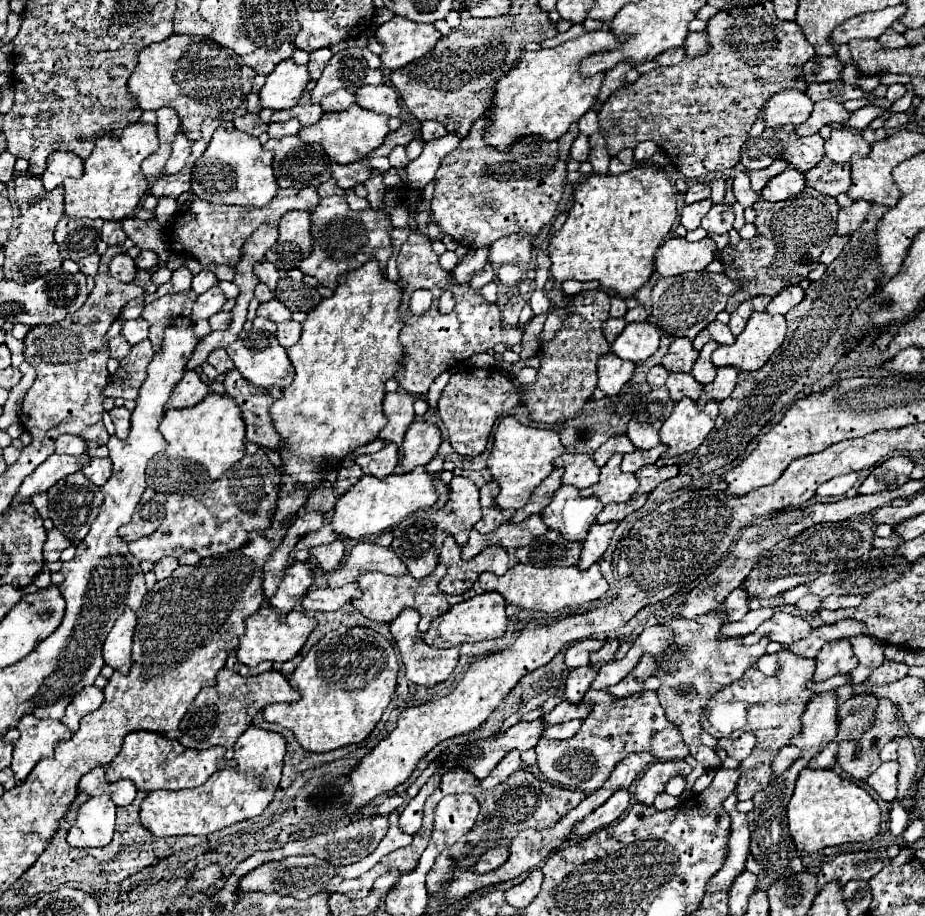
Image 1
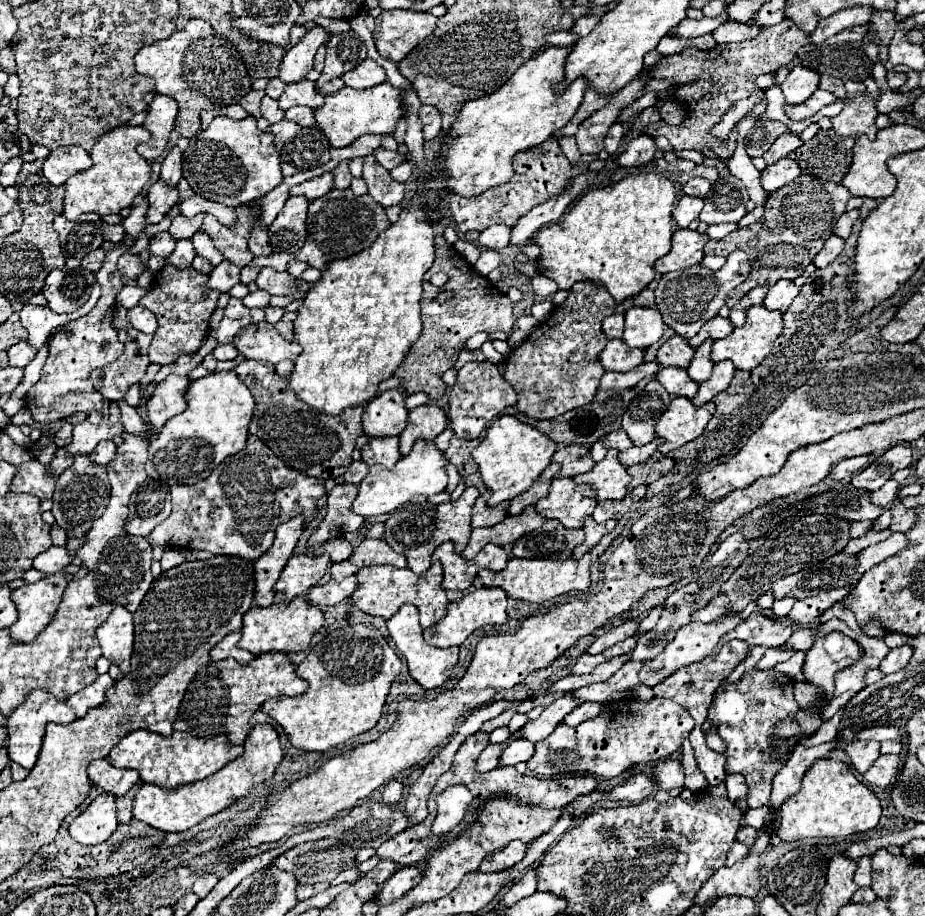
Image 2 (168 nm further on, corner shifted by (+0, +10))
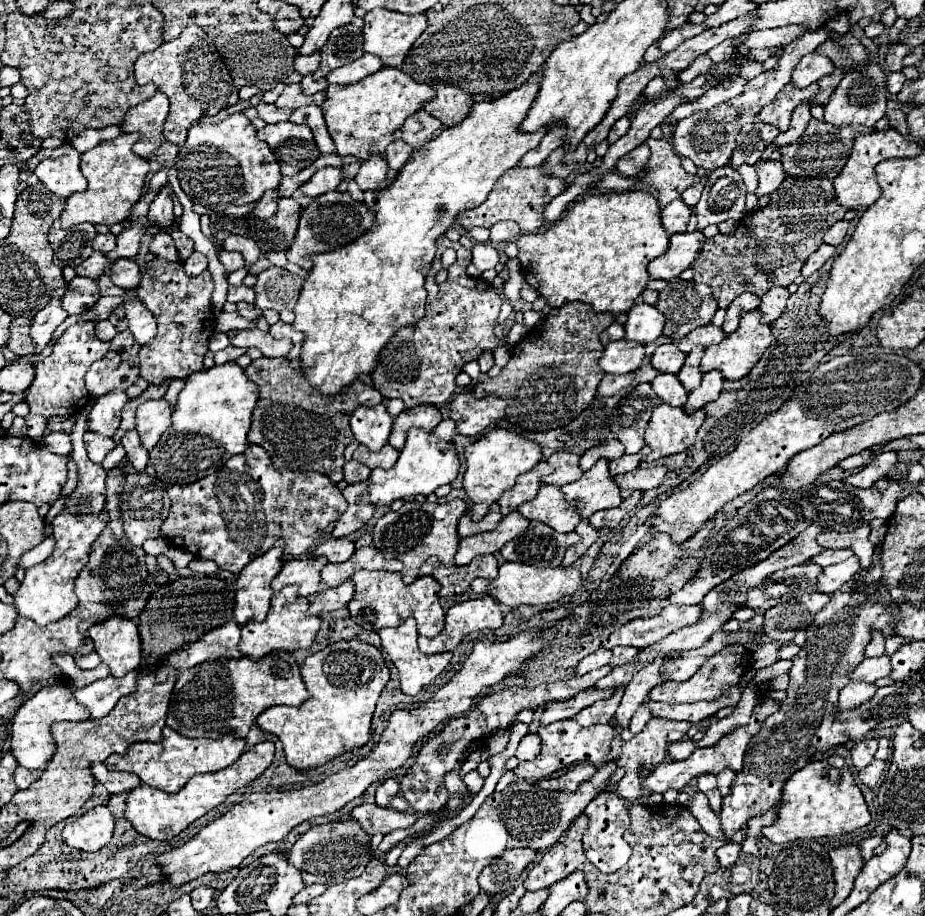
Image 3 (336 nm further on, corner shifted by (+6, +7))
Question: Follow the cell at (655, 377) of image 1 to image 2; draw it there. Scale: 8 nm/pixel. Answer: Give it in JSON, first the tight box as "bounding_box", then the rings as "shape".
{"bounding_box":[600,363,660,389],"shape":[[[642,363],[636,369],[628,371],[628,373],[610,373],[606,371],[600,383],[600,389],[630,389],[634,387],[638,381],[642,381],[648,375],[656,375],[660,369],[660,365],[654,363]]]}

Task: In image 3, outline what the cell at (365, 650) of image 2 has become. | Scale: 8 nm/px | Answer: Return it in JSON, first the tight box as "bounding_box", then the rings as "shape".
{"bounding_box":[256,640,390,770],"shape":[[[338,640],[338,642],[328,644],[320,652],[310,654],[304,660],[300,672],[302,672],[310,698],[300,706],[270,706],[258,716],[256,724],[260,726],[262,732],[268,732],[268,734],[274,734],[280,738],[280,742],[284,746],[286,762],[290,766],[294,766],[296,770],[306,770],[312,766],[320,766],[342,752],[364,746],[370,740],[372,714],[374,714],[376,702],[380,698],[380,692],[384,690],[386,682],[390,680],[390,670],[386,666],[382,652],[376,646],[362,642],[362,640]]]}

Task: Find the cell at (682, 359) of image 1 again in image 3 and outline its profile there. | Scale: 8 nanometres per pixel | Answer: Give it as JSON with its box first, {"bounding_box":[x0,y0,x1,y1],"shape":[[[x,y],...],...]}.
{"bounding_box":[650,342,686,374],"shape":[[[674,342],[670,344],[662,344],[656,348],[650,364],[658,370],[658,372],[670,372],[670,374],[678,374],[680,368],[684,366],[684,358],[686,354],[682,354],[678,350],[678,346]]]}

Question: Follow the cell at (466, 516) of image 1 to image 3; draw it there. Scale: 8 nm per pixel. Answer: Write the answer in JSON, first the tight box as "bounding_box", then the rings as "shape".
{"bounding_box":[374,500,466,584],"shape":[[[452,500],[446,504],[430,504],[430,502],[406,502],[396,512],[386,512],[374,526],[374,546],[386,556],[386,558],[398,558],[404,562],[402,580],[406,584],[414,582],[420,576],[420,566],[430,558],[438,556],[438,560],[446,566],[454,564],[454,556],[458,550],[458,520],[466,512],[464,500]]]}

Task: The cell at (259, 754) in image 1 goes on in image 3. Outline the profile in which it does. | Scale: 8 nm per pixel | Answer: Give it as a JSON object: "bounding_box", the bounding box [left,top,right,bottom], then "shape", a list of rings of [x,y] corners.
{"bounding_box":[126,740,274,840],"shape":[[[266,740],[266,742],[256,744],[252,750],[244,752],[242,758],[238,758],[238,762],[234,762],[226,770],[194,776],[176,794],[166,794],[166,792],[156,790],[156,788],[152,788],[148,784],[140,784],[138,788],[134,788],[128,794],[128,800],[126,800],[126,818],[146,838],[152,838],[152,840],[172,840],[186,826],[190,826],[194,820],[198,820],[200,816],[204,816],[206,812],[210,812],[212,808],[216,808],[220,802],[224,802],[226,796],[230,796],[238,788],[246,786],[254,778],[258,778],[272,764],[272,758],[274,758],[274,742]]]}

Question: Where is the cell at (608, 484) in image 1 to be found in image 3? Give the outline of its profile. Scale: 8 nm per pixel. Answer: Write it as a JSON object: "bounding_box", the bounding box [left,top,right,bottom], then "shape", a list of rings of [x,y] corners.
{"bounding_box":[562,458,622,518],"shape":[[[600,458],[576,482],[562,486],[566,500],[574,500],[582,518],[590,518],[598,510],[614,508],[622,502],[620,490],[608,472],[608,460]]]}

